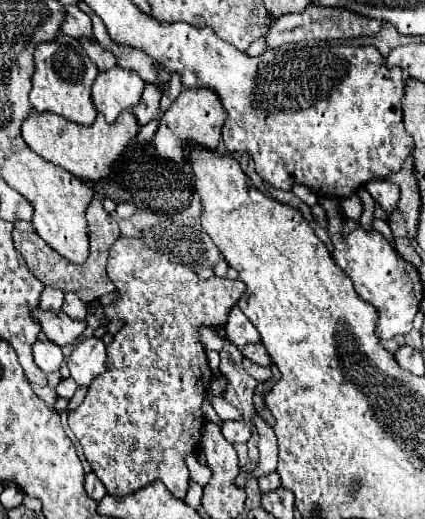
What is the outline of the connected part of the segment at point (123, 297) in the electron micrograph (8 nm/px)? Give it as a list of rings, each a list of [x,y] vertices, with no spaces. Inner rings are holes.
[[[118,238],[110,248],[106,270],[118,290],[118,300],[106,308],[106,316],[122,318],[126,326],[124,332],[118,332],[114,342],[108,346],[108,372],[98,376],[90,384],[84,402],[76,410],[68,412],[68,426],[78,438],[92,472],[106,486],[108,494],[126,496],[154,480],[162,480],[174,498],[184,500],[190,482],[184,456],[198,450],[198,438],[204,426],[200,406],[212,380],[204,348],[198,340],[198,328],[226,324],[230,308],[244,294],[246,286],[242,286],[240,280],[216,276],[200,280],[190,268],[160,256],[138,238]]]

